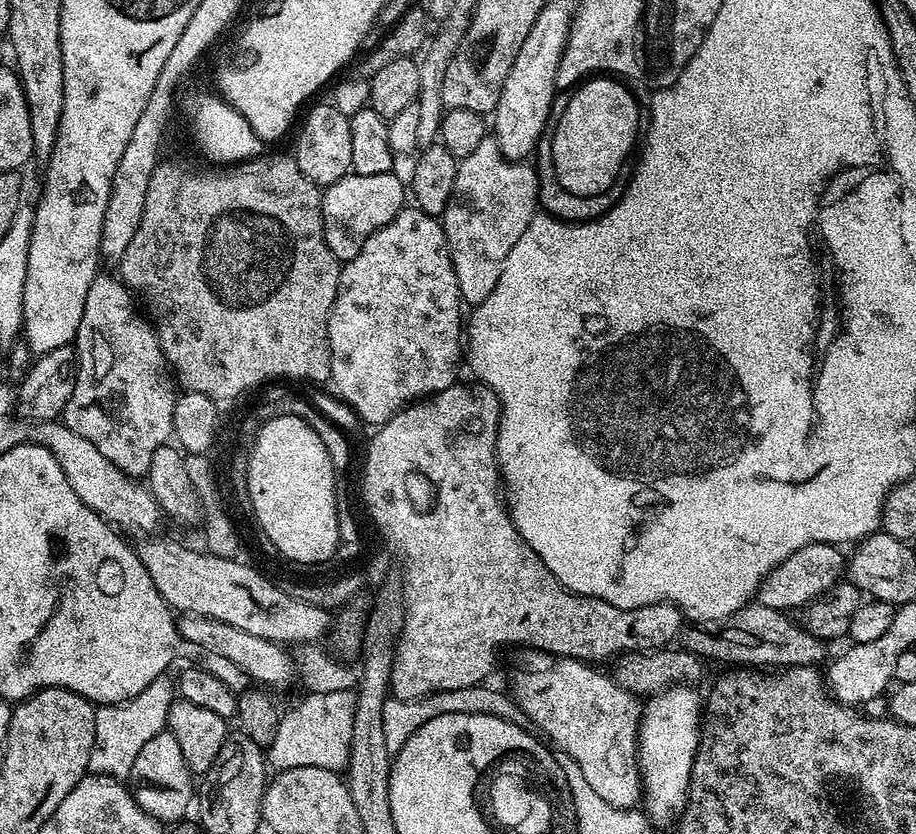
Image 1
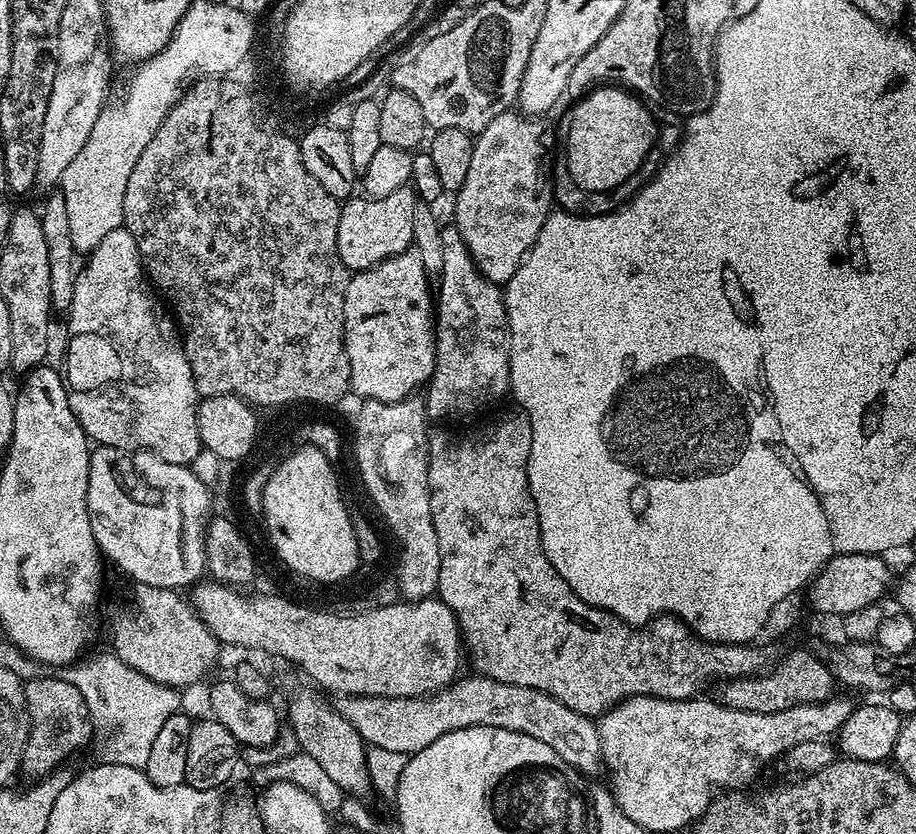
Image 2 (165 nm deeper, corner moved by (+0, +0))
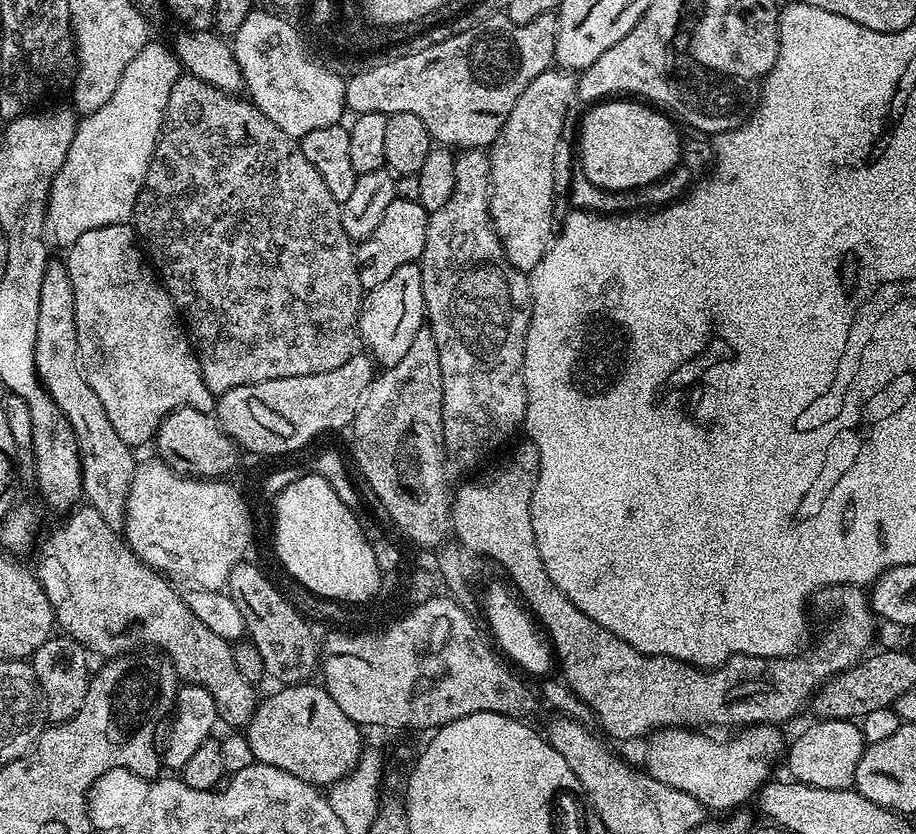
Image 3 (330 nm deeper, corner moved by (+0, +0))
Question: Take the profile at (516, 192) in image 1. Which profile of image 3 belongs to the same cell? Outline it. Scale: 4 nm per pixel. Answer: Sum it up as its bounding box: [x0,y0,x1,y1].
[488,70,578,274]

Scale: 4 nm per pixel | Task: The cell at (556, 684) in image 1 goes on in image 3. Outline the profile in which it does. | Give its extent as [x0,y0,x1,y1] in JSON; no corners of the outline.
[646,724,786,810]

